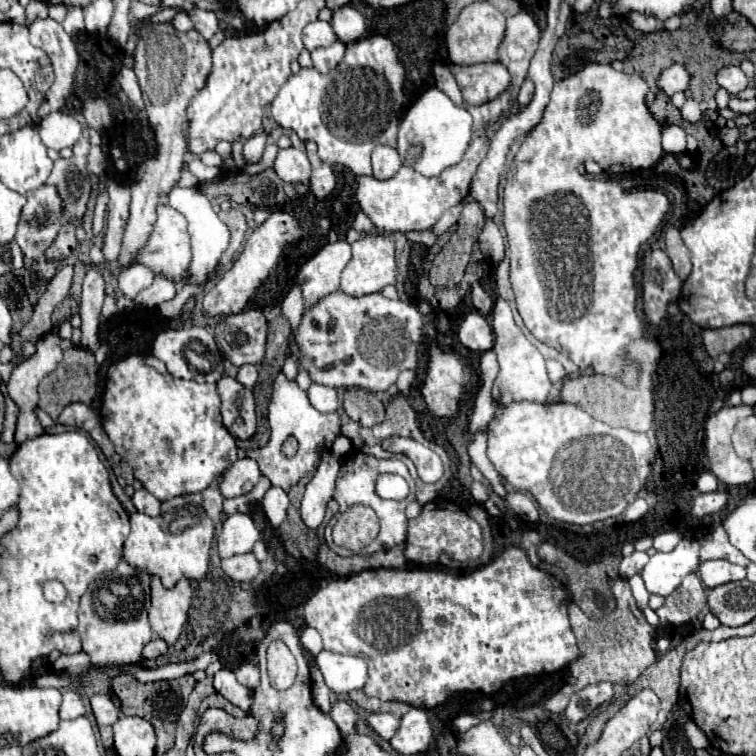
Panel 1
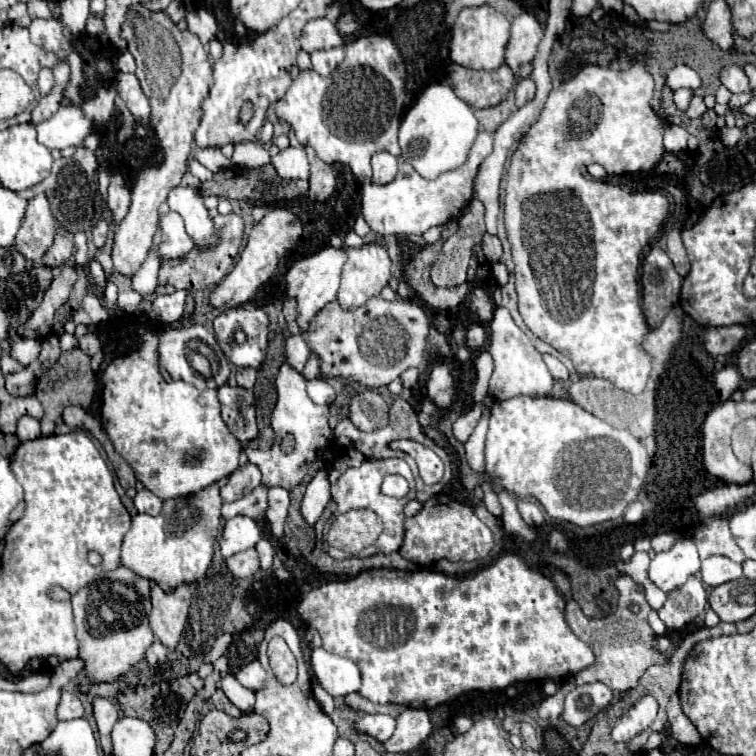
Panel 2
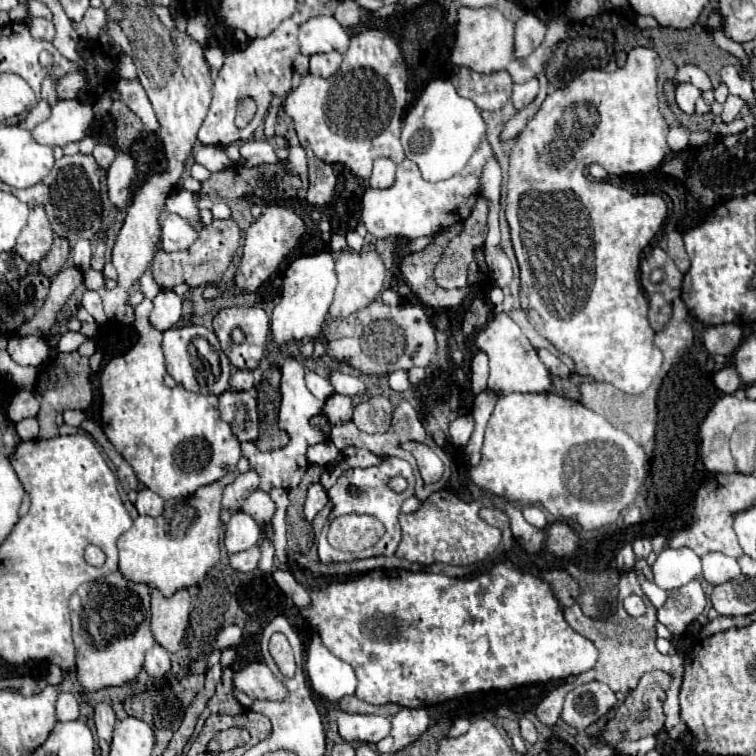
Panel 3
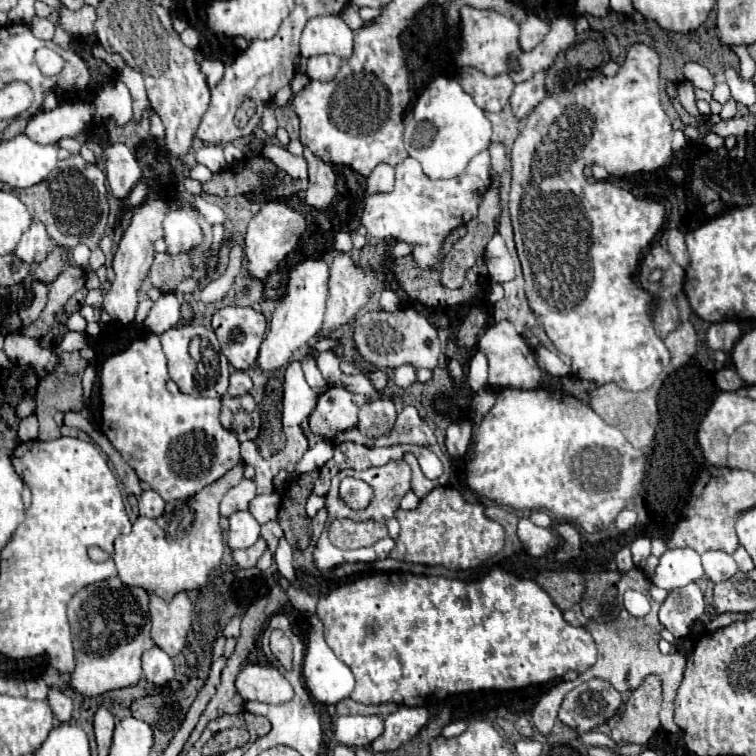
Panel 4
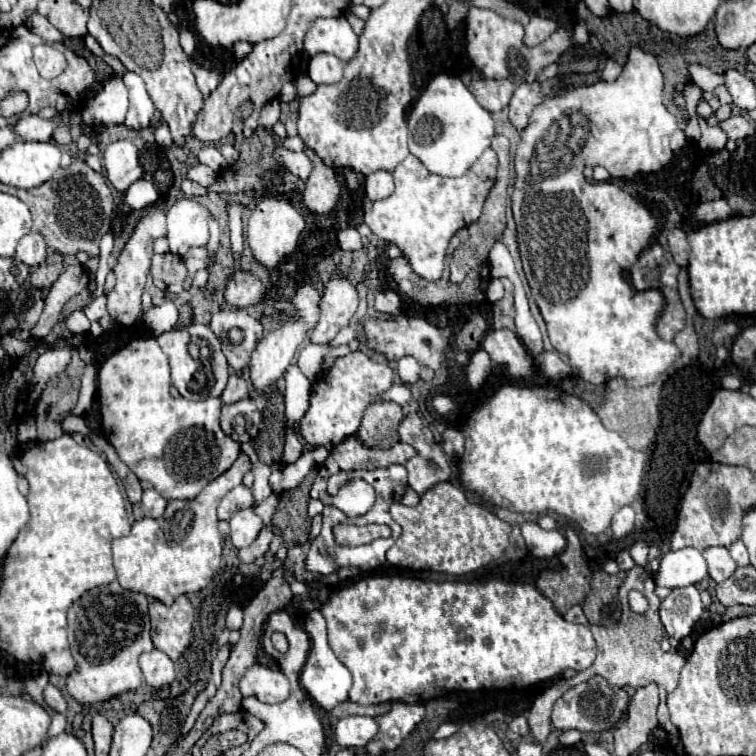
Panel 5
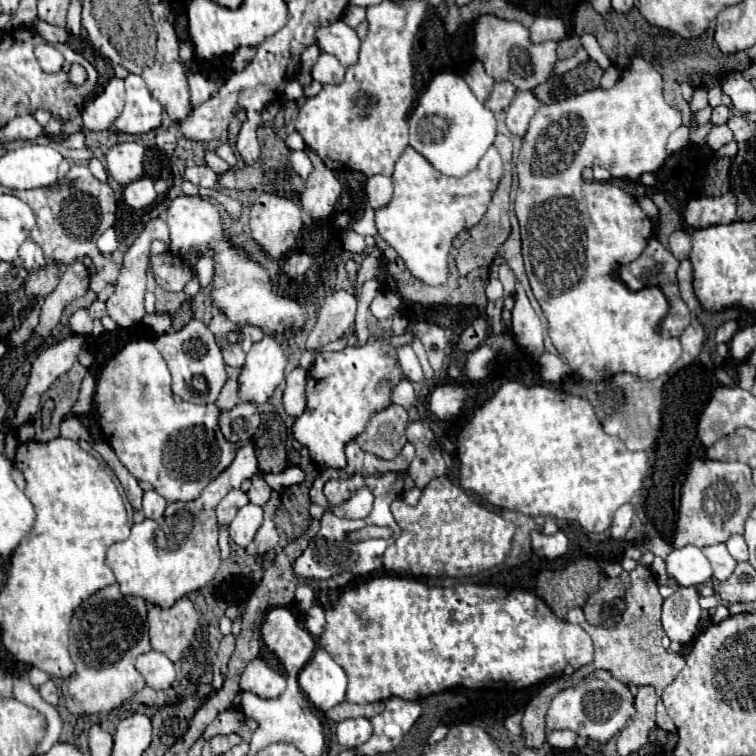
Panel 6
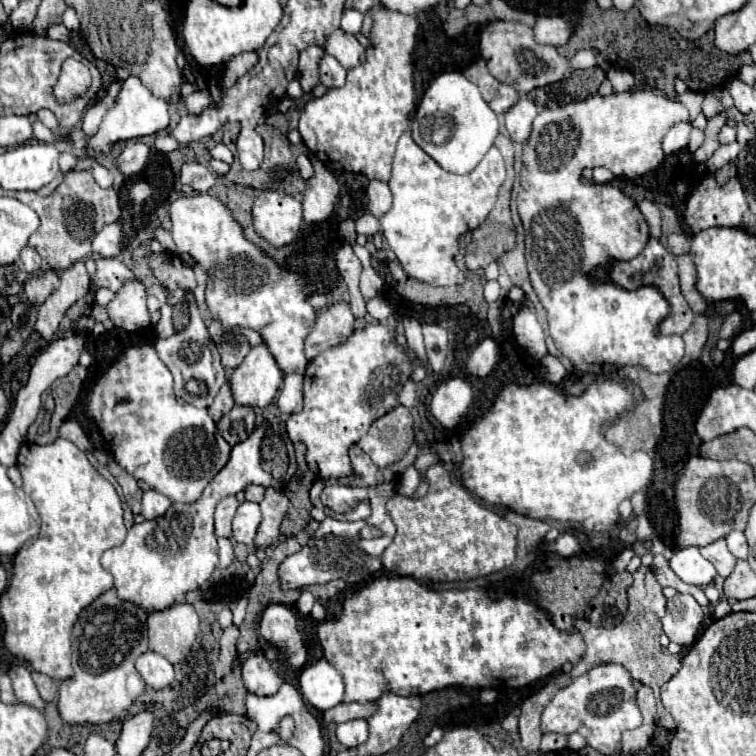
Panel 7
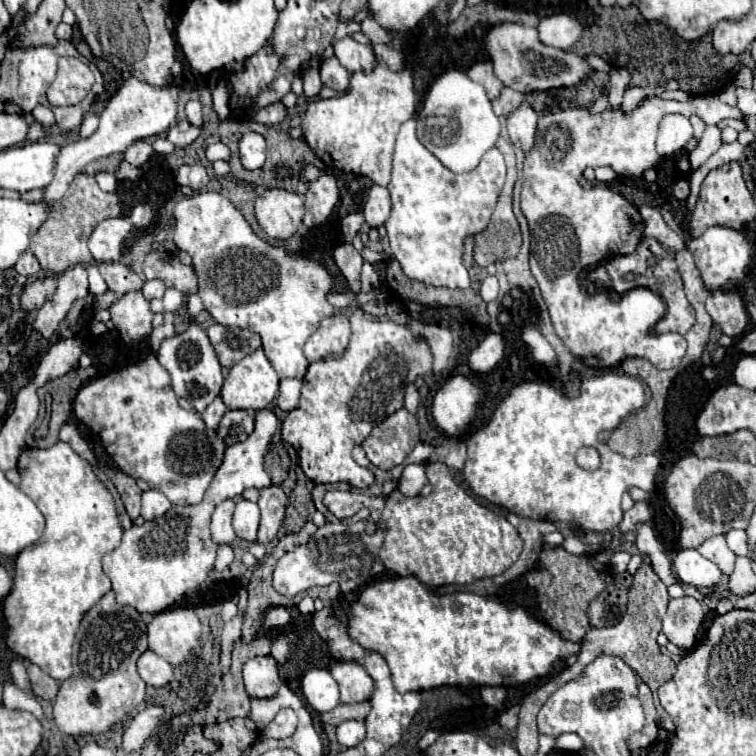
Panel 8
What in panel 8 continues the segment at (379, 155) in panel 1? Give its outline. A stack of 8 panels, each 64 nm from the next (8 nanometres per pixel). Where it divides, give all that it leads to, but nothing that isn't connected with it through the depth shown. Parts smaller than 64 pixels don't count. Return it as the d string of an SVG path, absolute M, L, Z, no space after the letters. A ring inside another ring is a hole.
M374 184L368 194L368 202L364 206L364 218L372 228L378 228L384 224L384 220L390 216L390 192L384 186Z

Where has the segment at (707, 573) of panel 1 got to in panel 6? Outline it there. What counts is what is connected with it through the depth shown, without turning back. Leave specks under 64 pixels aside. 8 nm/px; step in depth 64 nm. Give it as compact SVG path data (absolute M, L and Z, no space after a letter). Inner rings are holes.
M724 544L706 546L702 552L704 552L704 556L710 560L712 570L714 570L714 578L716 578L716 580L722 582L722 580L726 580L726 578L734 572L736 560L728 554L728 550L726 550Z

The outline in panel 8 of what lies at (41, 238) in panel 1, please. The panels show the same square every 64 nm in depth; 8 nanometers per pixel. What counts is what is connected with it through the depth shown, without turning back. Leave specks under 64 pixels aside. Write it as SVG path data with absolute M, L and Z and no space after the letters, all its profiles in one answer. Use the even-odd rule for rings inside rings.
M24 252L22 256L20 256L20 260L16 262L16 266L14 266L22 276L36 276L36 274L40 274L40 262L36 260L36 256L32 254L32 252Z

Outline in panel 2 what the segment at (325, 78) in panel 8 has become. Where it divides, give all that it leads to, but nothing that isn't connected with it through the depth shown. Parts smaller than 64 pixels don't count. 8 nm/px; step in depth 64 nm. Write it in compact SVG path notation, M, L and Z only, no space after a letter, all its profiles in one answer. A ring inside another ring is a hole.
M330 48L330 50L316 50L312 52L312 68L320 76L328 76L340 62L344 60L344 48Z

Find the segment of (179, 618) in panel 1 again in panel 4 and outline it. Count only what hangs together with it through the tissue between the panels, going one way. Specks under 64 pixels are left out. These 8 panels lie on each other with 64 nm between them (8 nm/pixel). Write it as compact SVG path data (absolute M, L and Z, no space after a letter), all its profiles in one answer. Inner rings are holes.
M186 592L176 594L170 602L156 594L150 594L151 637L158 648L176 656L186 646L186 634L190 630L192 602Z

